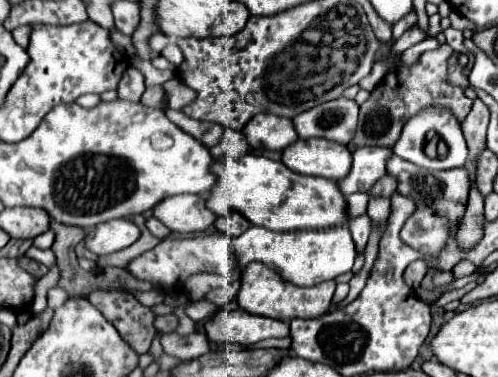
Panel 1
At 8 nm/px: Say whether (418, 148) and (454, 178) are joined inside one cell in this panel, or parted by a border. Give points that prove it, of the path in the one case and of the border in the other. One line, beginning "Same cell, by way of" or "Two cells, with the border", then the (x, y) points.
Two cells, with the border (394, 154), (397, 155), (398, 158), (405, 159), (405, 161), (413, 163), (413, 165), (425, 168), (426, 170), (442, 171), (461, 168), (465, 166)

